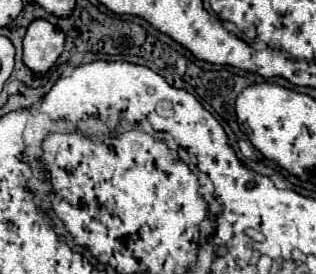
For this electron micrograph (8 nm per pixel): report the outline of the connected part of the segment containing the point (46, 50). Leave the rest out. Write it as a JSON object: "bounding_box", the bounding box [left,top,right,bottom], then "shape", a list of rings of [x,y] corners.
{"bounding_box":[23,18,65,72],"shape":[[[35,18],[23,38],[23,62],[35,72],[47,72],[63,52],[65,34],[47,20]]]}

